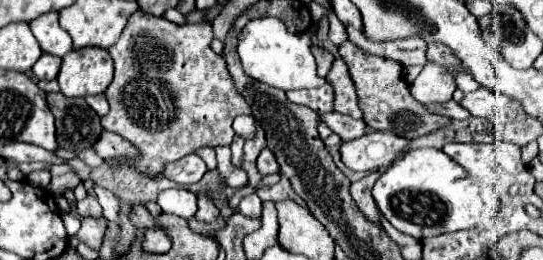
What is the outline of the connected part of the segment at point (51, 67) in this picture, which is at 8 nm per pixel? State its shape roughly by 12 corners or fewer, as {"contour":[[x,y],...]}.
{"contour":[[42,53],[32,71],[36,79],[56,79],[60,57]]}

